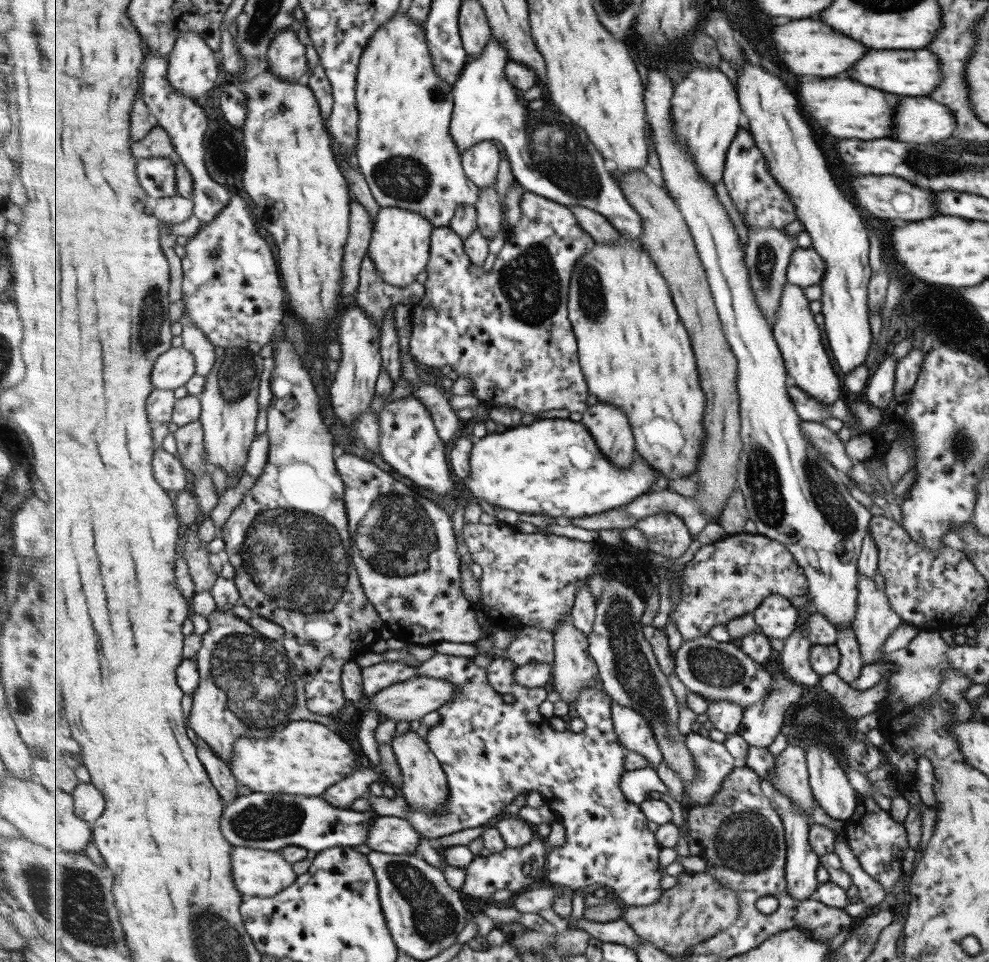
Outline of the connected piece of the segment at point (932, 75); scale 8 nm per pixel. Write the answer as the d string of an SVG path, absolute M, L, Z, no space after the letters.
M869 50L853 70L847 70L847 76L863 86L901 96L925 96L939 82L937 58L927 50Z

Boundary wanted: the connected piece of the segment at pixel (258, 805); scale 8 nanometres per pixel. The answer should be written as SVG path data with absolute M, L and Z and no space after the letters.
M255 792L227 803L222 816L222 829L234 848L245 846L280 852L286 847L297 846L319 854L337 847L366 844L370 826L377 817L380 815L373 810L359 812L355 808L337 808L323 796L297 797Z

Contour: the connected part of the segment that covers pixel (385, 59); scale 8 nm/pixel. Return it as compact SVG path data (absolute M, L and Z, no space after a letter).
M396 12L396 16L381 26L381 29L375 33L372 41L368 44L368 48L365 49L364 56L362 56L360 62L360 72L358 73L358 85L356 88L356 101L358 104L358 110L360 111L360 123L359 123L359 138L355 150L355 161L359 169L364 174L366 181L369 183L375 200L382 207L397 206L399 208L405 208L422 214L427 220L431 221L431 225L436 228L450 227L453 218L456 217L458 208L462 204L472 204L476 207L480 202L481 188L478 187L466 174L464 165L462 162L462 154L459 152L456 142L453 140L450 126L452 124L452 114L454 113L454 96L453 87L443 80L437 73L434 67L433 57L429 48L427 39L426 26L420 26L406 13Z

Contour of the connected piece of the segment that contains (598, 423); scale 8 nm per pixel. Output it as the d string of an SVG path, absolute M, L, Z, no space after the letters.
M598 401L579 420L591 431L601 452L616 466L632 466L636 460L636 438L625 411Z

